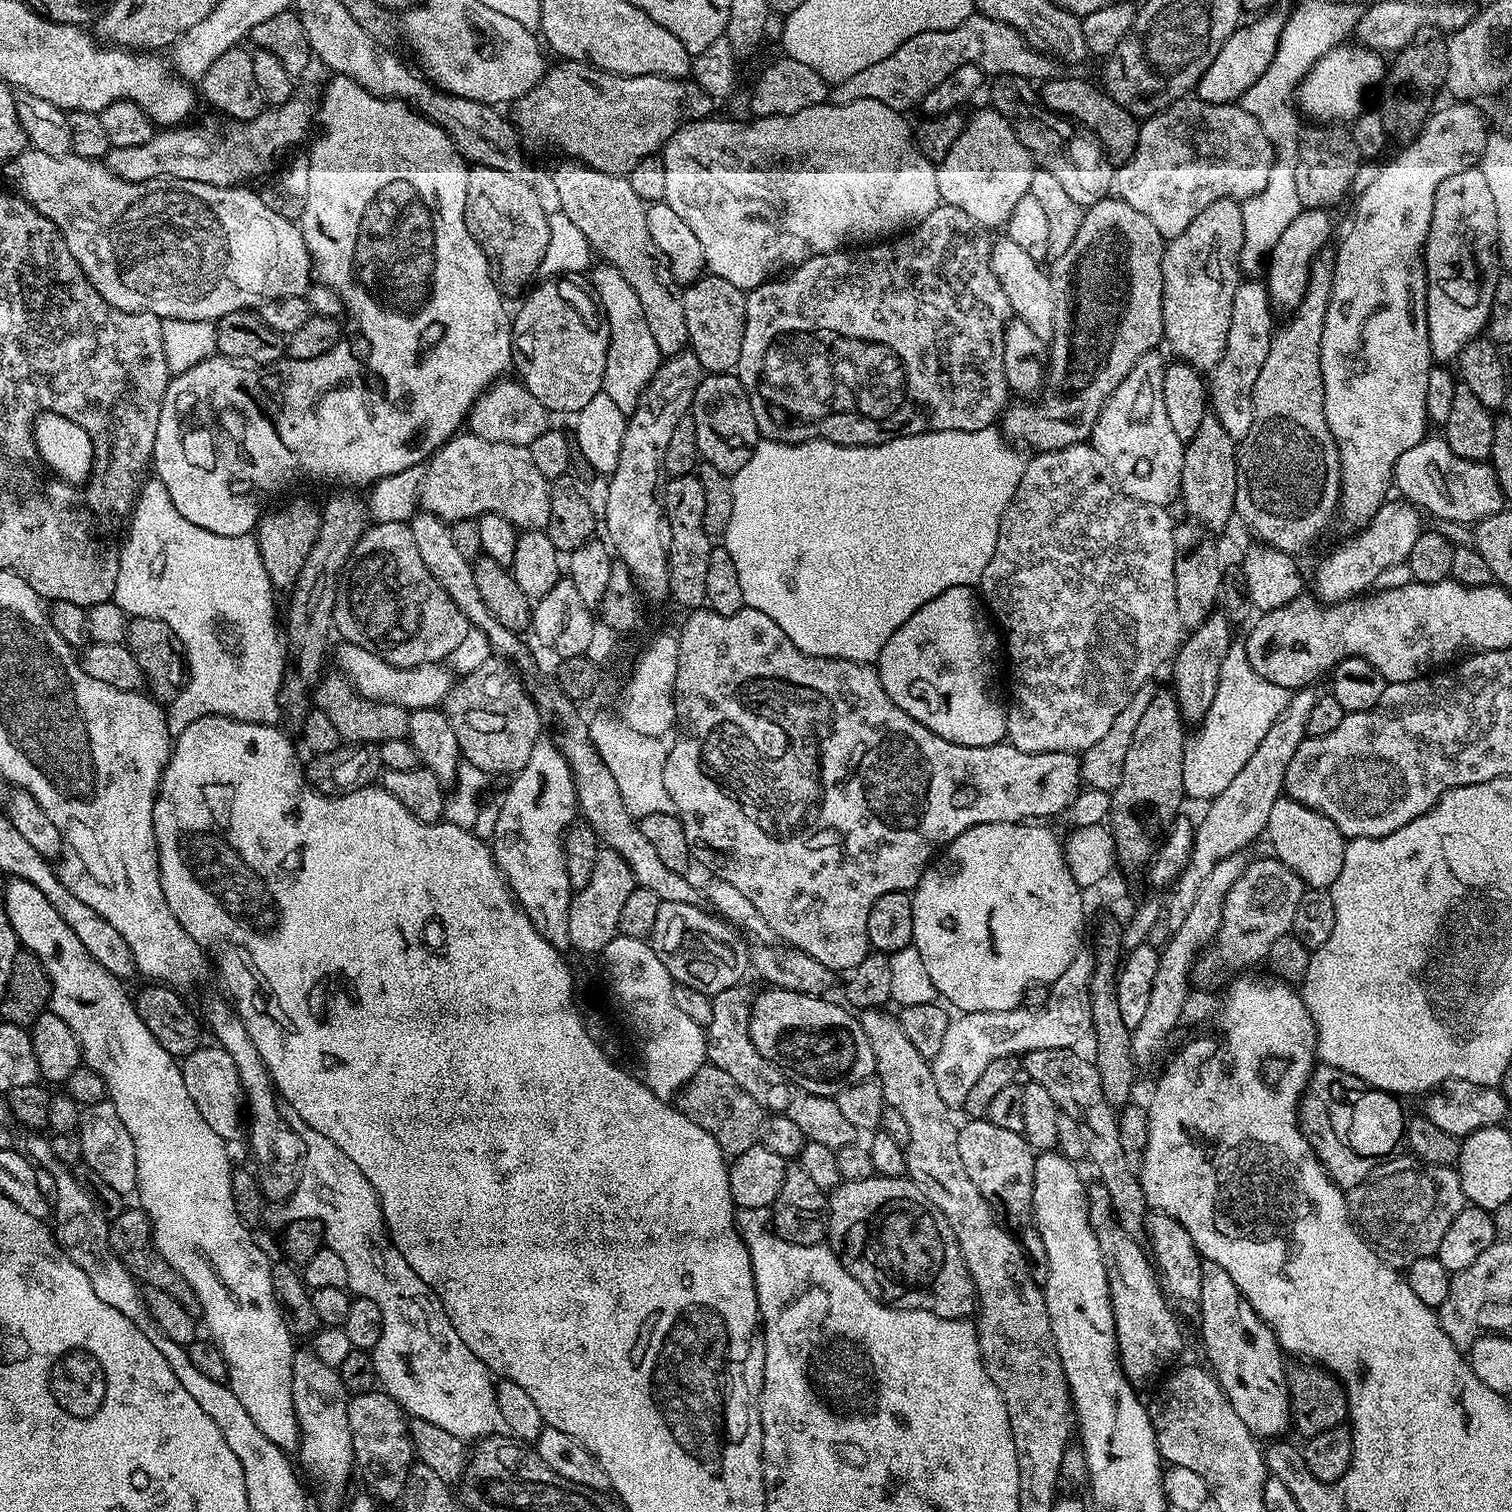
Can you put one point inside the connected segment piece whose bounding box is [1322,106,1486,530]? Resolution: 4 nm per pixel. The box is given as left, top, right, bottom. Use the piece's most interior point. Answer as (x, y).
(1376, 356)

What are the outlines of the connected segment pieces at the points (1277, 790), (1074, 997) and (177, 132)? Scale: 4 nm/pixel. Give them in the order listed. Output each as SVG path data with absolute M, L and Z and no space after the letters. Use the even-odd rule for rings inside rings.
M1305 686L1289 695L1286 710L1275 719L1273 726L1270 726L1267 730L1265 737L1259 742L1257 750L1254 750L1254 754L1250 756L1249 761L1246 762L1245 766L1242 766L1242 770L1238 772L1237 777L1230 782L1229 786L1226 786L1225 790L1222 790L1220 795L1209 801L1208 810L1202 822L1200 824L1199 822L1197 823L1193 833L1191 858L1184 867L1183 872L1176 878L1173 887L1173 890L1175 890L1171 894L1168 904L1166 900L1164 926L1167 926L1167 931L1173 932L1182 926L1186 920L1186 915L1190 914L1191 907L1194 906L1195 899L1198 898L1198 891L1203 883L1206 882L1211 871L1214 870L1214 866L1226 857L1241 853L1244 850L1242 848L1252 843L1259 835L1261 837L1267 831L1271 807L1274 806L1274 802L1283 793L1286 769L1290 766L1290 761L1294 758L1294 753L1298 750L1298 746L1307 737L1305 730L1306 721L1310 718L1310 711L1314 707L1314 702L1318 695L1317 691L1313 690L1313 687Z
M1090 951L1077 952L1074 962L1048 989L1048 999L1039 1008L1021 1006L1010 1010L993 1012L965 1012L949 1023L942 1050L930 1061L934 1082L942 1102L949 1110L963 1109L966 1094L970 1094L975 1080L998 1058L1023 1057L1025 1052L1076 1048L1084 1039L1092 1036L1092 999L1090 978L1096 965L1095 955Z
M293 96L284 104L264 109L253 119L231 123L223 134L216 128L200 126L164 128L141 148L109 148L102 162L115 176L131 184L167 178L235 188L264 173L277 160L278 150L302 141L313 116L311 101ZM303 102L304 112L296 116L296 104Z

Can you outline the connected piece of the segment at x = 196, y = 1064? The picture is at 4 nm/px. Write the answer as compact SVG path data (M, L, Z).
M219 1046L211 1047L198 1047L193 1053L185 1056L180 1073L186 1082L190 1098L194 1098L194 1106L198 1106L198 1114L206 1118L206 1126L210 1126L210 1130L214 1130L214 1134L218 1134L225 1142L233 1142L232 1140L238 1139L239 1136L241 1139L246 1128L246 1120L242 1115L242 1089L238 1070L234 1066L234 1058L230 1058L226 1050Z

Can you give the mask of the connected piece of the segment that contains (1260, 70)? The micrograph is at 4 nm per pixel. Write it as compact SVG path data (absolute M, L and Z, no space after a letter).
M1274 13L1261 15L1264 16L1261 20L1256 20L1253 24L1245 23L1232 31L1222 50L1218 50L1218 58L1214 58L1210 66L1206 66L1206 74L1202 74L1196 84L1195 99L1211 104L1231 104L1239 101L1244 92L1250 90L1250 86L1266 73L1266 68L1274 61L1285 24L1285 17Z

